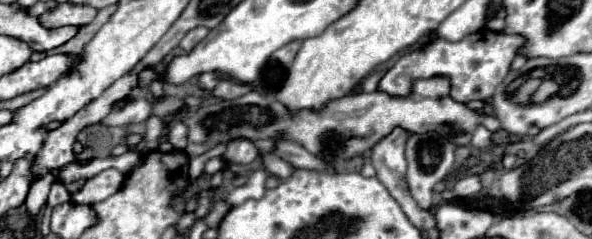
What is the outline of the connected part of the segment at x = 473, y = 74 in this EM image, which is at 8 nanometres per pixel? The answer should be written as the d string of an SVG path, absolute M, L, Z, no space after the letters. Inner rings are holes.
M479 30L475 34L465 36L459 42L449 42L443 38L435 38L433 42L417 48L413 52L405 52L379 80L377 92L385 92L393 98L407 98L413 90L413 84L423 78L449 78L451 82L451 98L457 102L471 102L471 100L489 100L495 88L503 82L509 72L511 60L517 54L517 46L521 46L523 38L503 32Z

